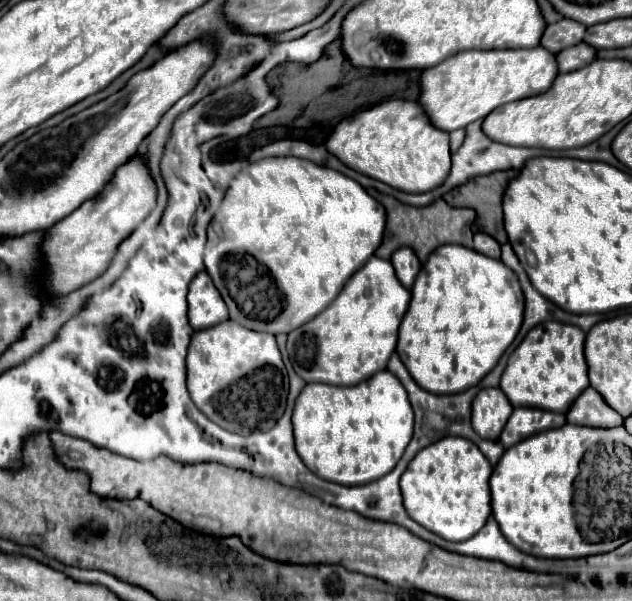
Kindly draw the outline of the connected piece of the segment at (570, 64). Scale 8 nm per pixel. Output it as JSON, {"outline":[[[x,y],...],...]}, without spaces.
{"outline":[[[578,43],[570,49],[560,51],[556,57],[558,57],[560,73],[570,73],[570,71],[576,71],[584,65],[590,65],[596,59],[596,49],[590,47],[588,43]]]}

